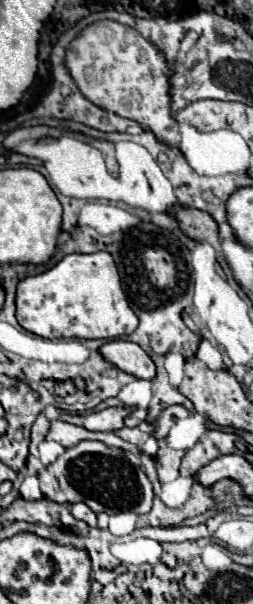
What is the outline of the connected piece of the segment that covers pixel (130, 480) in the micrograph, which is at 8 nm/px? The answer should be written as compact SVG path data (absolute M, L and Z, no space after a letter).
M82 441L64 451L54 463L50 463L40 475L42 493L58 503L86 503L94 513L120 513L120 511L136 511L148 513L152 509L152 483L142 471L142 467L132 465L122 449L114 449L104 445L102 441Z

